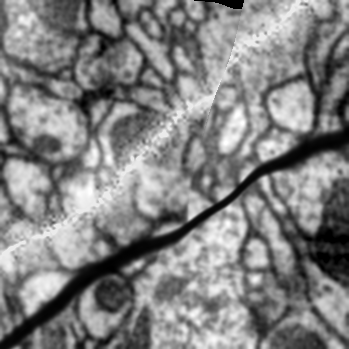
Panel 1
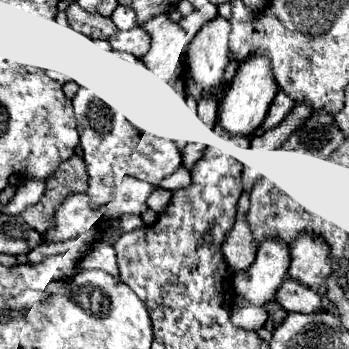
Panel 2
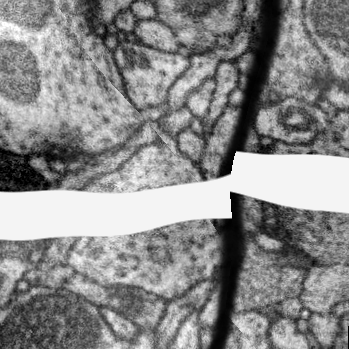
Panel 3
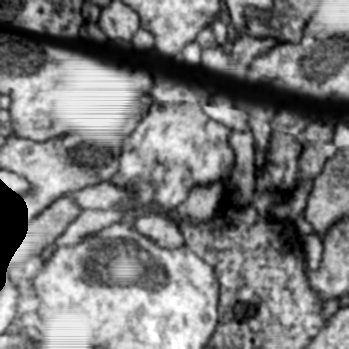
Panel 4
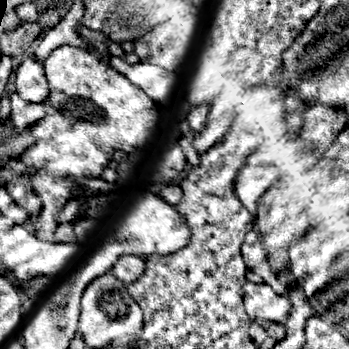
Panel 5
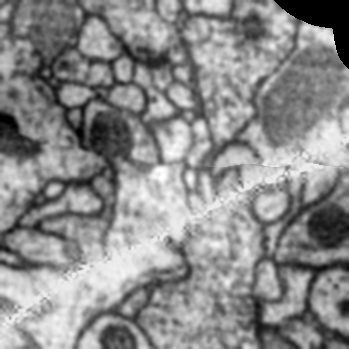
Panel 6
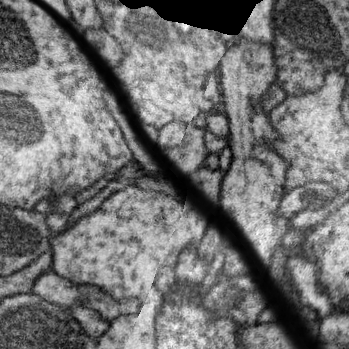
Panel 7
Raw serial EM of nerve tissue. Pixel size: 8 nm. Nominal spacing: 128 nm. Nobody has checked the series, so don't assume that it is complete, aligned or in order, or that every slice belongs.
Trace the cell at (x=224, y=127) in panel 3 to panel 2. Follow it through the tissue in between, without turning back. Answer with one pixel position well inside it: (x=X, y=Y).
(x=209, y=55)

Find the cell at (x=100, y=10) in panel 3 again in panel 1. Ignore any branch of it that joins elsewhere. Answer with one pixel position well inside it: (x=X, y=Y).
(x=104, y=17)

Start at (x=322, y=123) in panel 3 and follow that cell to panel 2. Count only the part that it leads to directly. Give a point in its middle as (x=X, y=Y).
(x=280, y=108)

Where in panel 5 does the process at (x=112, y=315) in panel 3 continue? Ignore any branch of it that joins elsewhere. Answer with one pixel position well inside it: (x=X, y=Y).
(x=126, y=272)

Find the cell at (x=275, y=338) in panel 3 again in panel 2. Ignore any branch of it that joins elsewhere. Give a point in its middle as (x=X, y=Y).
(x=309, y=256)

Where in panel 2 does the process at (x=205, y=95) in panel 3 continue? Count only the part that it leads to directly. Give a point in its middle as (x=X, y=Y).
(x=170, y=53)

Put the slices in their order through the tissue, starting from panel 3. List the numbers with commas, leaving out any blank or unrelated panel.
3, 7, 4, 2, 6, 5, 1

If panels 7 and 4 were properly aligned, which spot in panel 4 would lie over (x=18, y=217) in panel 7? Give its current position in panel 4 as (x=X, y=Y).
(x=73, y=135)

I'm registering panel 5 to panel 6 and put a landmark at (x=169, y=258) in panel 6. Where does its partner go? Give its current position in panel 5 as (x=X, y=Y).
(x=146, y=220)

